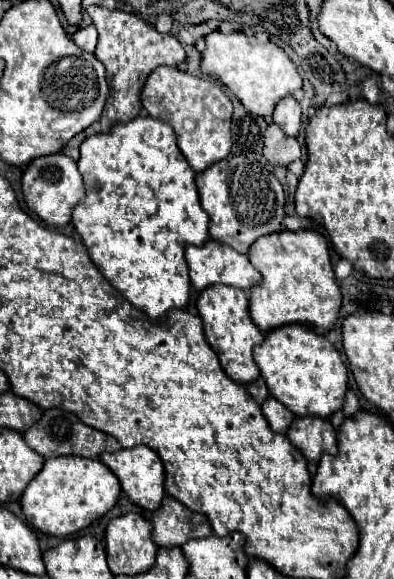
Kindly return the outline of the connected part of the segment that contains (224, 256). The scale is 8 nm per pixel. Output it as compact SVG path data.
M207 239L201 247L195 245L187 245L185 247L185 259L189 265L189 277L195 289L203 291L209 285L231 285L231 287L239 287L239 289L251 289L253 285L257 285L261 281L259 271L251 265L251 261L247 259L247 255L235 251L233 247L225 245L225 243L217 243L215 239Z

